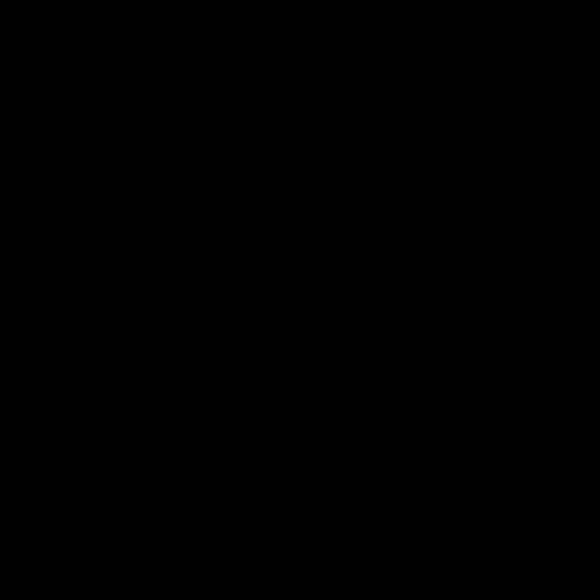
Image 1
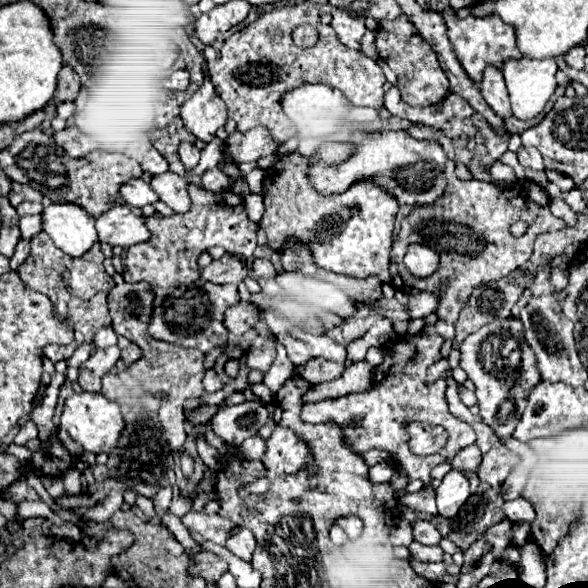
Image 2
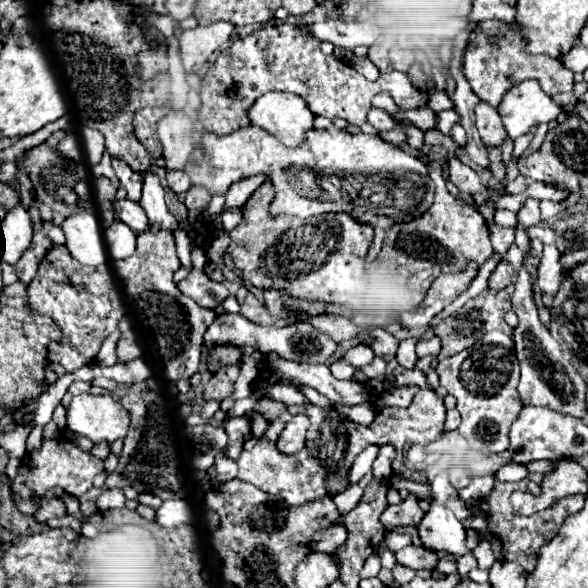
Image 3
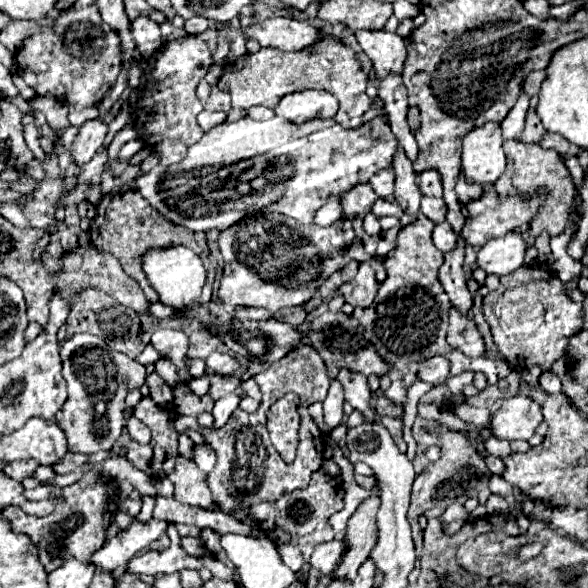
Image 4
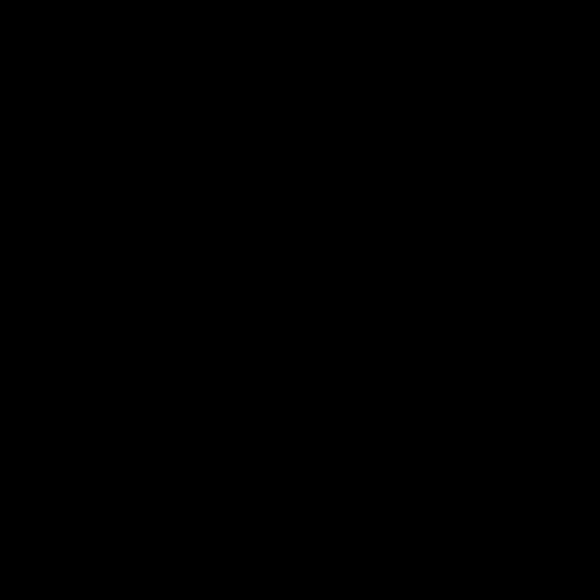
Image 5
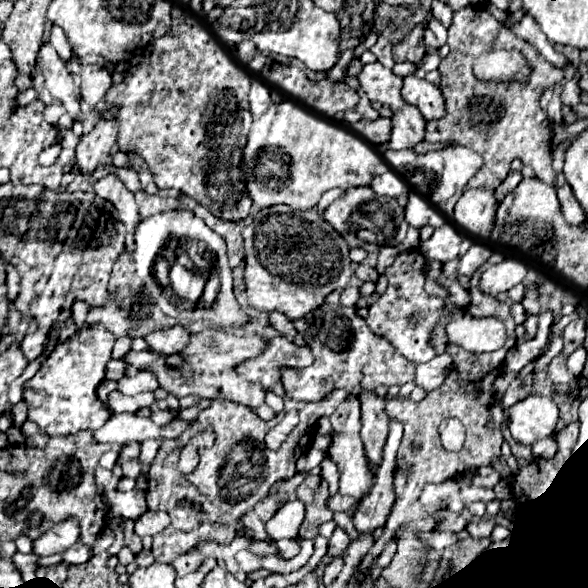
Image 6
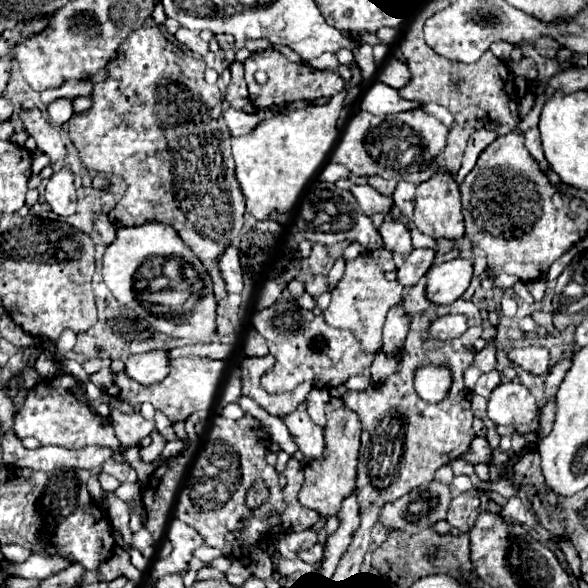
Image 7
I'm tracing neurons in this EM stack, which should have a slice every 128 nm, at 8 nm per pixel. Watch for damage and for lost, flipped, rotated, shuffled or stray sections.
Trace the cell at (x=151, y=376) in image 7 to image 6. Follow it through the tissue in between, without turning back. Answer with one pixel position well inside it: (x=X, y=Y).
(x=171, y=341)

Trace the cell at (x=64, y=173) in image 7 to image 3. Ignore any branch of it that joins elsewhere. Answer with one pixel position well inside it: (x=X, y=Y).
(x=488, y=126)

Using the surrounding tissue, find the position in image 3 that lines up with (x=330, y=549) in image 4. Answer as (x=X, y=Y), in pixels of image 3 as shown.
(x=228, y=557)

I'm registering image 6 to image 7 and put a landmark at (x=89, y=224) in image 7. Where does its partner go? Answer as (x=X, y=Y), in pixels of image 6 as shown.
(x=116, y=203)

